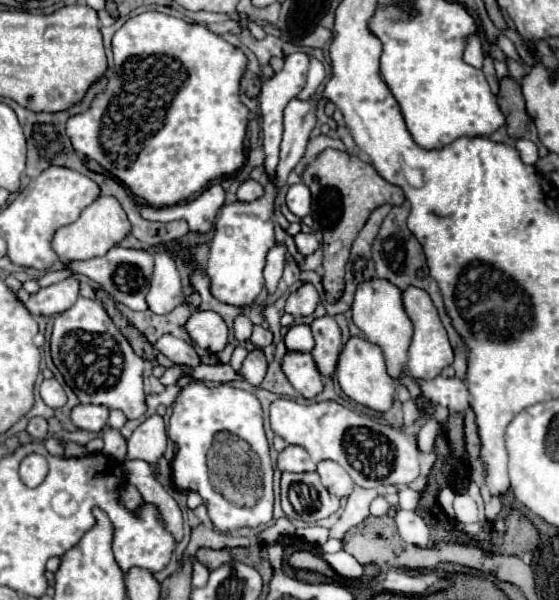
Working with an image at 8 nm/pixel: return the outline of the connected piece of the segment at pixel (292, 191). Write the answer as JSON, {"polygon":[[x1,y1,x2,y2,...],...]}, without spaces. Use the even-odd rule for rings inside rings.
{"polygon":[[303,183,291,185,287,191,287,197,285,197,285,203,287,203,289,211,301,219,311,211,311,193]]}

